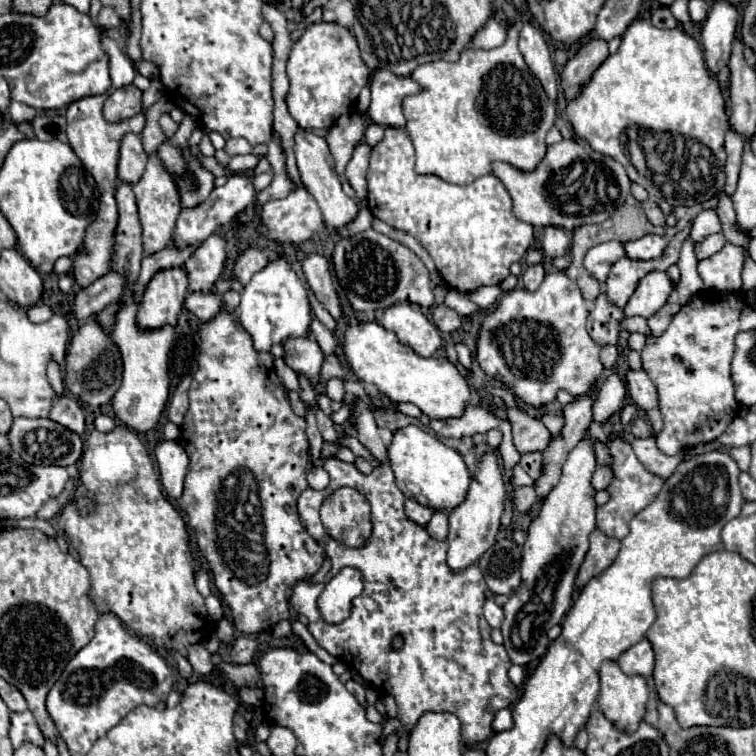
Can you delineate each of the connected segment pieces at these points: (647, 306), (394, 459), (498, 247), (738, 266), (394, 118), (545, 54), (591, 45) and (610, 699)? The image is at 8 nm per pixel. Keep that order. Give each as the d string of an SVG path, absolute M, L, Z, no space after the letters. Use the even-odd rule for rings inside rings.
M650 272L648 276L642 278L636 292L624 306L624 316L626 318L654 316L666 304L672 290L674 290L674 284L668 280L664 272Z
M410 424L394 432L392 444L388 446L388 460L394 470L396 484L406 498L414 498L434 510L452 510L466 498L472 478L462 456L420 426Z
M386 128L384 140L372 148L366 180L368 180L370 212L378 220L386 222L388 226L394 226L396 230L404 230L410 236L414 236L424 246L424 250L432 256L438 274L452 290L460 290L466 294L482 286L500 284L510 274L510 264L522 262L528 246L534 240L534 226L520 222L512 214L510 194L506 192L504 184L496 176L486 174L474 180L472 184L456 186L456 184L444 182L438 176L416 174L414 172L414 146L404 128Z
M726 244L714 256L698 262L700 278L708 290L716 292L740 292L742 290L742 264L746 260L746 250Z
M378 70L370 86L372 100L368 106L368 118L380 126L404 126L402 98L416 94L420 86L412 78L398 78L388 70Z
M526 22L520 32L520 38L518 38L518 48L520 48L528 68L542 82L546 94L556 102L558 90L560 90L558 88L558 72L554 70L554 62L550 58L550 50L548 50L542 30L538 26Z
M592 38L586 42L576 56L568 60L562 70L560 86L566 100L578 98L578 92L590 82L590 76L598 70L598 66L608 58L608 44L600 38Z
M614 660L600 666L598 706L604 716L624 732L634 732L644 718L648 688L642 676L626 676Z

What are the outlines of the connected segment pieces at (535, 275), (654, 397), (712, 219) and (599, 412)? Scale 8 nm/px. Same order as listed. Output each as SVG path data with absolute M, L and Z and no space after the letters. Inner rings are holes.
M534 264L534 266L528 266L524 272L522 272L522 282L524 282L524 288L526 290L536 290L544 280L544 266L542 264Z
M630 370L626 374L626 382L630 382L630 396L640 408L646 412L658 408L658 392L644 370Z
M706 210L706 212L702 212L702 214L694 220L692 230L690 230L690 238L692 238L694 242L700 242L700 240L704 240L704 236L714 234L714 232L718 232L720 228L722 228L722 224L720 224L716 212L714 212L714 210Z
M610 374L594 398L592 420L598 424L606 424L614 412L620 412L626 402L626 382L620 374Z

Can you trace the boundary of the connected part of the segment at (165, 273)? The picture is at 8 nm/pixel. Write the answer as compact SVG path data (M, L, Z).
M162 270L146 286L142 304L138 306L138 328L154 330L166 324L176 326L182 304L188 296L186 270Z

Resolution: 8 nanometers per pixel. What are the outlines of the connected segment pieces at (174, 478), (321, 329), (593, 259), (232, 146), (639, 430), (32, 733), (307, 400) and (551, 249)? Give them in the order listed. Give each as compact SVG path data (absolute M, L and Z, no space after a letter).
M160 442L154 450L158 470L160 470L160 480L166 490L166 494L174 500L182 496L184 490L184 478L188 472L188 456L186 450L178 442Z
M314 320L314 322L312 322L312 336L314 336L314 338L316 338L316 342L320 344L320 350L322 350L324 358L326 358L326 356L330 356L330 354L336 350L336 342L334 342L332 332L330 332L324 324L320 324L318 320Z
M610 240L610 242L598 244L592 250L588 250L588 254L584 258L584 266L596 280L604 282L606 276L610 274L610 268L614 266L614 262L618 262L624 256L626 256L624 244L620 240Z
M230 138L226 142L226 148L224 148L230 156L236 156L236 154L250 154L252 152L252 146L244 140L244 138Z
M636 416L636 418L632 420L632 434L638 436L638 438L648 438L648 436L652 436L650 426L648 426L648 422L646 422L642 416Z
M30 710L26 712L12 712L10 714L10 720L12 720L12 726L10 726L10 740L12 740L12 746L18 748L22 742L32 742L36 746L42 746L44 744L44 736L32 716Z
M300 376L300 386L302 386L300 396L302 396L304 404L316 404L316 398L314 398L314 388L312 388L312 384L308 382L308 378L306 378L306 376Z
M548 226L548 228L544 228L542 248L544 248L544 254L550 258L566 256L570 252L570 238L566 236L566 232L562 228Z

